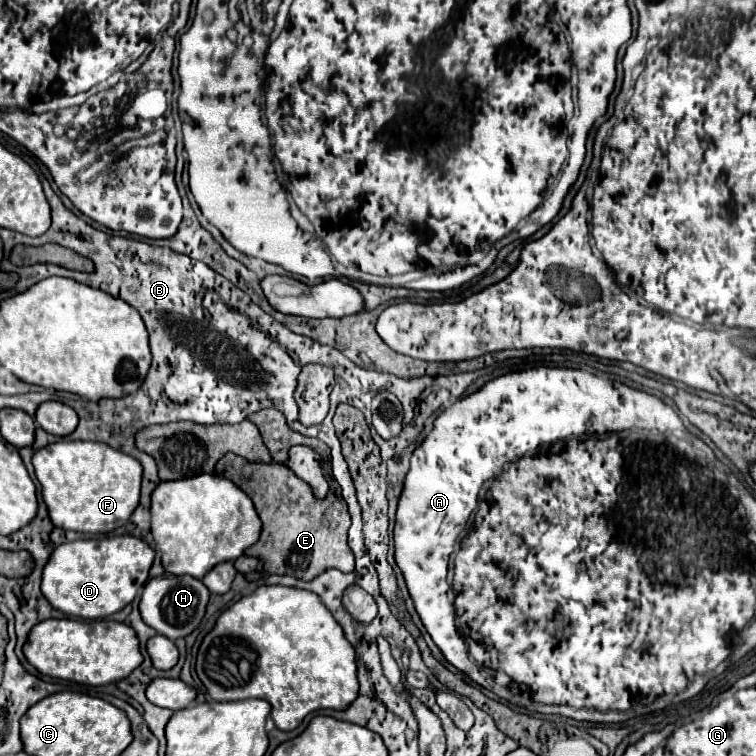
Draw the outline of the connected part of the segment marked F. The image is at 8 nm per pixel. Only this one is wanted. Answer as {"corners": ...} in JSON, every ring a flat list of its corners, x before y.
{"corners":[[57,441,33,455,35,475,43,485,43,497,55,527,79,533,111,533,127,523,139,505,141,463,97,441]]}

